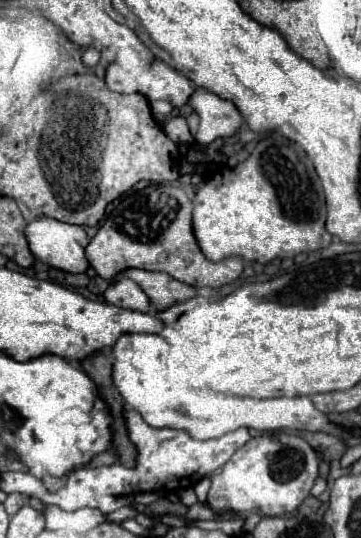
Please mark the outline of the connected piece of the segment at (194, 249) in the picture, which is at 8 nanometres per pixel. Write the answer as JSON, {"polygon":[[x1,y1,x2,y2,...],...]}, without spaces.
{"polygon":[[148,185,146,189,130,191,112,205,104,225,88,243,86,257,96,273,106,281,112,281,118,273,134,267,168,273,196,289,232,283,240,277,244,261,240,257,228,257,218,263,208,261,194,237,192,209,192,199,172,185]]}

